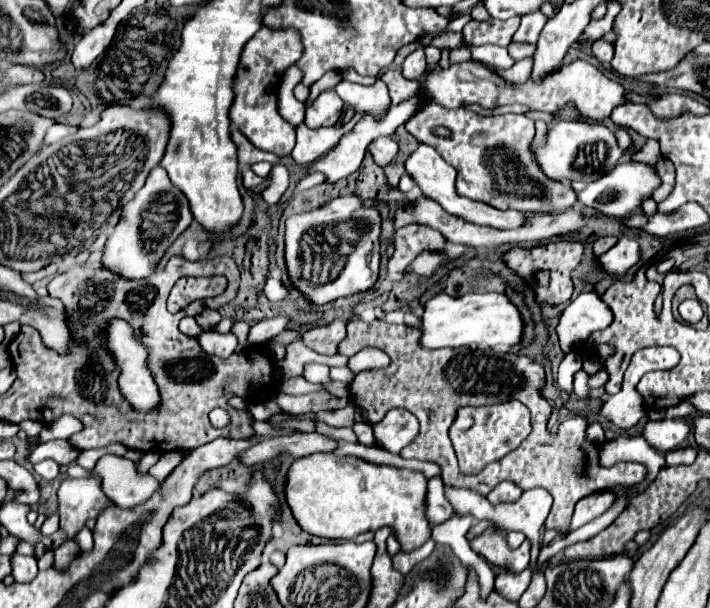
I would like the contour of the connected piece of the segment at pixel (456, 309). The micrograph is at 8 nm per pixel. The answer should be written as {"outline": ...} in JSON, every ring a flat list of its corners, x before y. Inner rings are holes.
{"outline":[[444,292,432,296,424,304,422,314,422,348,490,348,496,344,512,346,520,342,523,335,523,321,516,306,498,292,486,294,464,294,460,298]]}

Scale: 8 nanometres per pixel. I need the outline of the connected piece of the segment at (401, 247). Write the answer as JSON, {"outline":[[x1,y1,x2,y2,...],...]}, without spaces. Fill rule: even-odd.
{"outline":[[406,226,400,228,394,242,394,254,388,262,388,272,406,272,410,262,422,250,444,250,444,236,428,226]]}

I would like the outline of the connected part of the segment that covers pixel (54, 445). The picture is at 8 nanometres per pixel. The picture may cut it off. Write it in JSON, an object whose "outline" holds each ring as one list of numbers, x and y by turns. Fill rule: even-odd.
{"outline":[[50,440,50,442,44,442,44,444,40,444,40,450,42,450,42,454,38,454,38,448,36,448,30,456,26,456,26,460,28,460,30,464,36,464,36,462,40,462,40,460,52,458,52,460,56,460,60,466,68,466,68,464,72,464,72,462,76,460,76,456,78,456,78,450,76,450,68,440]]}

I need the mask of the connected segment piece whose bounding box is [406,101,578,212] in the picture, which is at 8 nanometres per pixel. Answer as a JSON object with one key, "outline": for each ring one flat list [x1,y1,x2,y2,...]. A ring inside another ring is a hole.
{"outline":[[429,101,406,122,406,128,420,142,438,148,442,158,458,170,456,188,462,196,492,204,494,208,512,208,520,212,560,212,578,202,570,186,548,180,542,168,534,164,534,120,526,116,480,116,469,107,448,110],[434,126,448,128,450,136,434,134]]}

